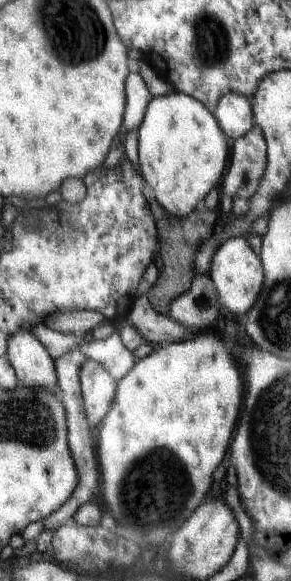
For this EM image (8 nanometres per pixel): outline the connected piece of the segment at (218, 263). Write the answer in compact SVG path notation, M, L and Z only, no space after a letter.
M231 237L223 241L210 260L207 274L215 284L219 303L229 312L243 316L252 310L263 286L263 268L259 255L249 248L246 238Z

